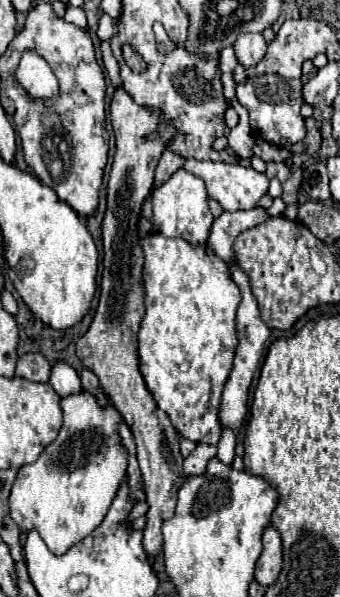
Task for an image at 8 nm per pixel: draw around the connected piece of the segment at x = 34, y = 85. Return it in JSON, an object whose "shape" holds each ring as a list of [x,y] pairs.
{"shape":[[[30,49],[22,53],[22,61],[16,69],[16,79],[28,93],[28,97],[36,101],[54,99],[60,91],[60,83],[54,69],[36,51]]]}

